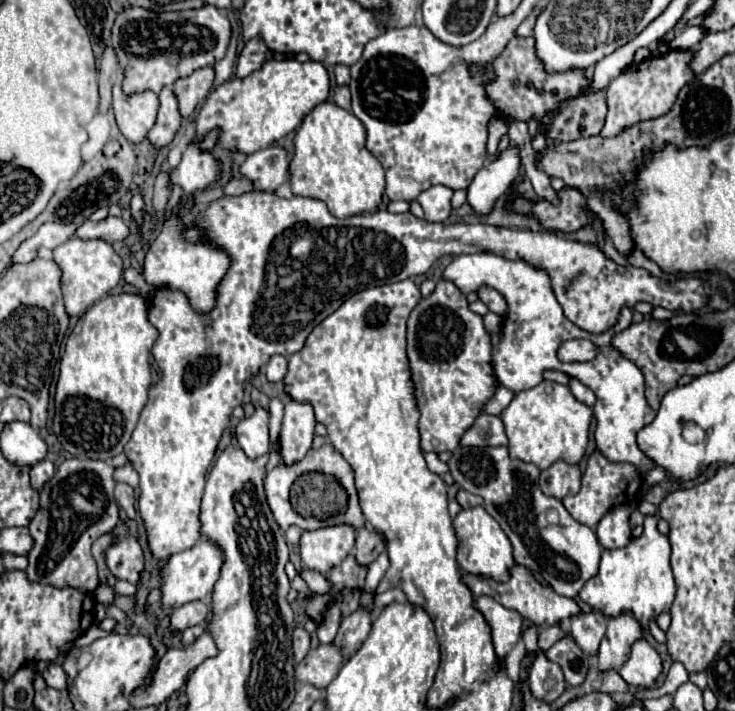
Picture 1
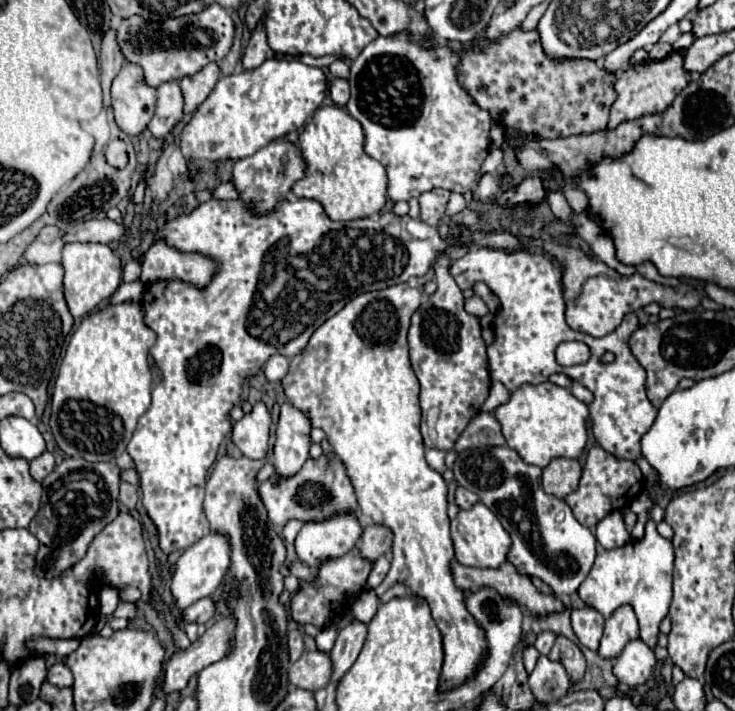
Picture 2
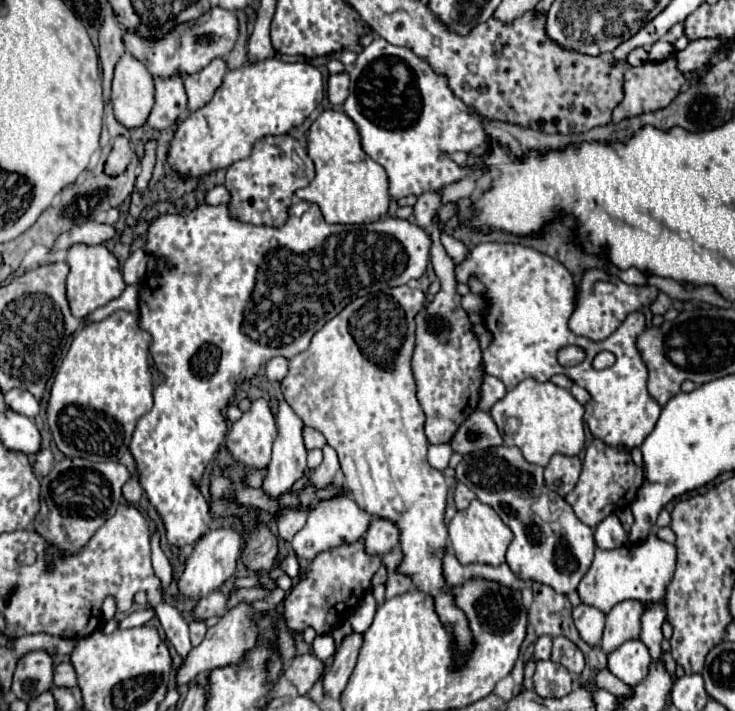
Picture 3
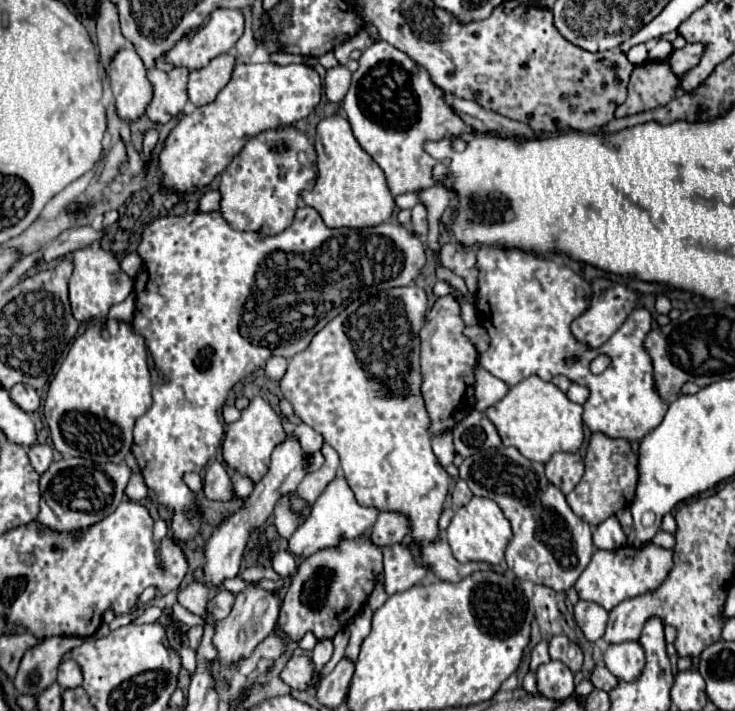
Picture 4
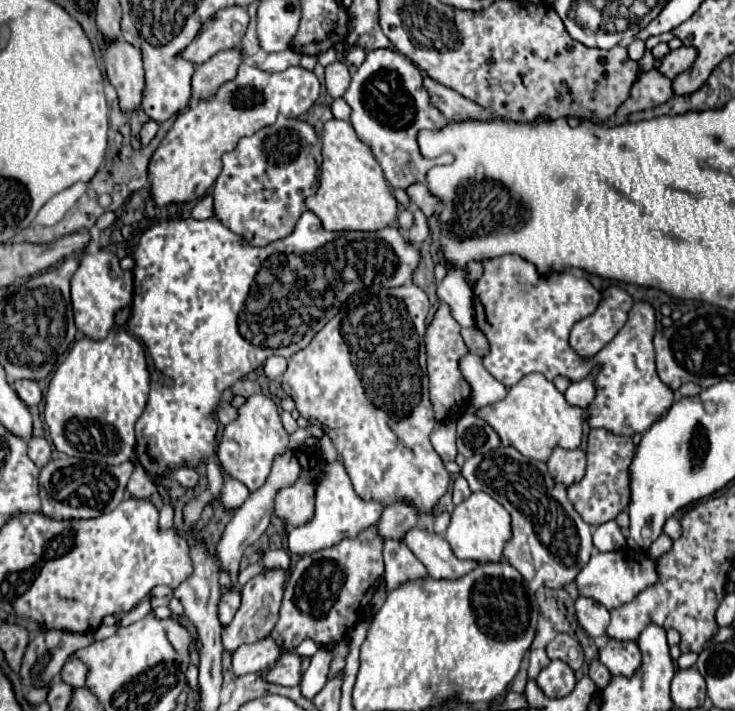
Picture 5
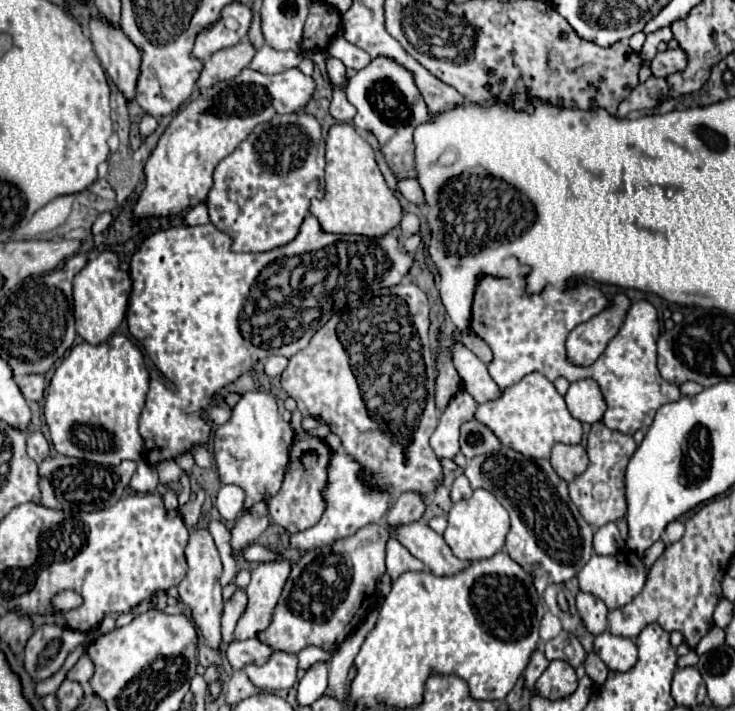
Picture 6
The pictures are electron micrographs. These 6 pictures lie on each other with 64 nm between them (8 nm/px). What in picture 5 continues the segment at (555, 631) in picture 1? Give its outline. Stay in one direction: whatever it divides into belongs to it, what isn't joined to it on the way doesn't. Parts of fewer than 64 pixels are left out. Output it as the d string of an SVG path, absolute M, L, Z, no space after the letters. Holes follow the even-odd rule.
M536 648L536 650L530 650L530 664L528 664L528 678L536 678L540 674L540 670L544 666L550 664L550 658L546 656L546 650L544 648Z

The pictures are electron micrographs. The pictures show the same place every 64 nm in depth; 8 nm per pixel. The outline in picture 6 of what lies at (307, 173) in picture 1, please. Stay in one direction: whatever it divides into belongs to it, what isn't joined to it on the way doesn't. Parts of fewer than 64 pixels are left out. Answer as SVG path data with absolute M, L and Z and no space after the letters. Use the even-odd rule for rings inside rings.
M334 124L326 136L326 174L324 174L324 198L310 202L310 214L314 214L324 232L334 234L362 234L384 236L400 224L402 206L394 192L388 188L376 160L372 146L352 124Z

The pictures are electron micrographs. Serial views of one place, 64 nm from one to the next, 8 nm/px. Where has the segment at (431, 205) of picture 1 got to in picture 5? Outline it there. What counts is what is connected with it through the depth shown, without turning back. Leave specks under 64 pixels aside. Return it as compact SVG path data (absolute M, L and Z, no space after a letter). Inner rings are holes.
M416 208L414 210L414 224L412 224L412 228L408 230L408 240L412 240L416 247L419 247L425 240L428 238L428 220L426 220L426 216L422 214L422 210L420 208Z

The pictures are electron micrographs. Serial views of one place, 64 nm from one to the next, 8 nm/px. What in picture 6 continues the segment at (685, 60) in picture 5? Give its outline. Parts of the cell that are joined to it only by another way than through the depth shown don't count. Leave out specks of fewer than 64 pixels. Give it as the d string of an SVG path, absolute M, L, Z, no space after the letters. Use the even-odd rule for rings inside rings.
M682 48L664 50L664 52L658 52L656 58L652 60L652 74L660 76L660 78L666 78L674 72L684 70L686 64L688 64L688 56Z

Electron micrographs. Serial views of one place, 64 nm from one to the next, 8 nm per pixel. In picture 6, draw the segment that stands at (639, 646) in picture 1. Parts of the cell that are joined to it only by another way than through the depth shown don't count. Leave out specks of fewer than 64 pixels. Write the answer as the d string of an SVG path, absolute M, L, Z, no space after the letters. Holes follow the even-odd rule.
M602 632L594 640L594 652L612 672L628 672L638 662L636 642L630 638Z

